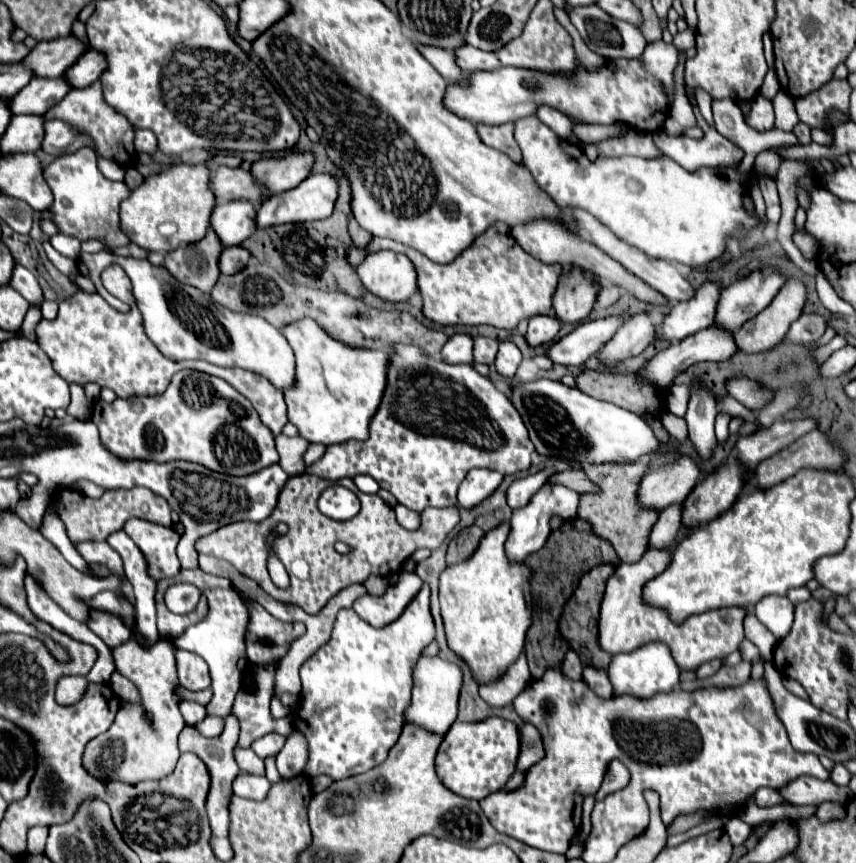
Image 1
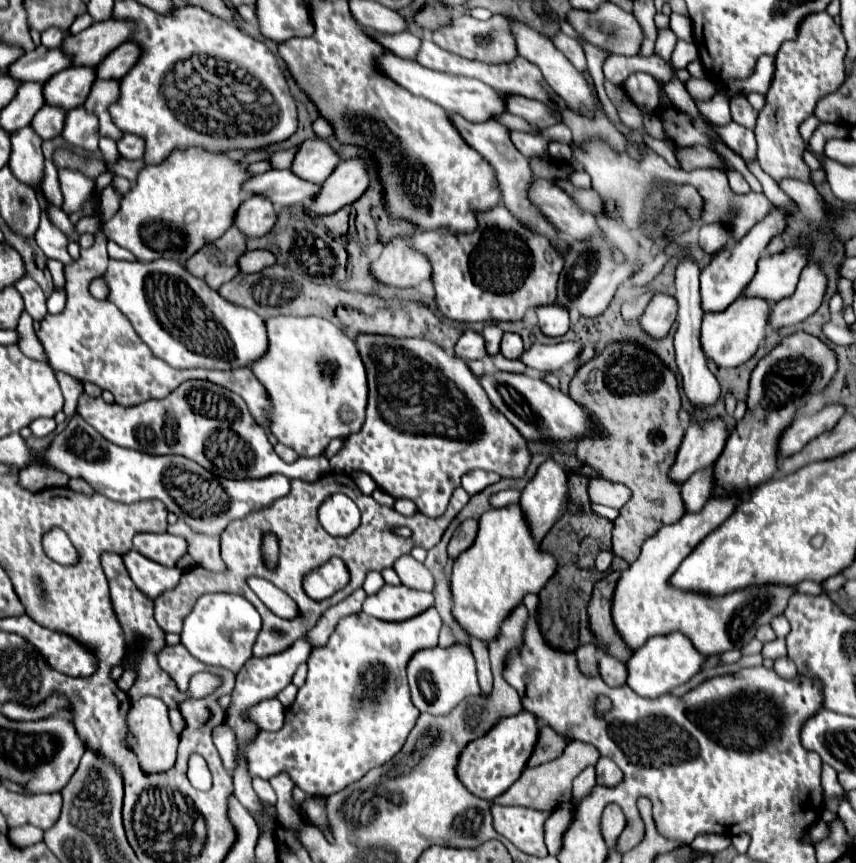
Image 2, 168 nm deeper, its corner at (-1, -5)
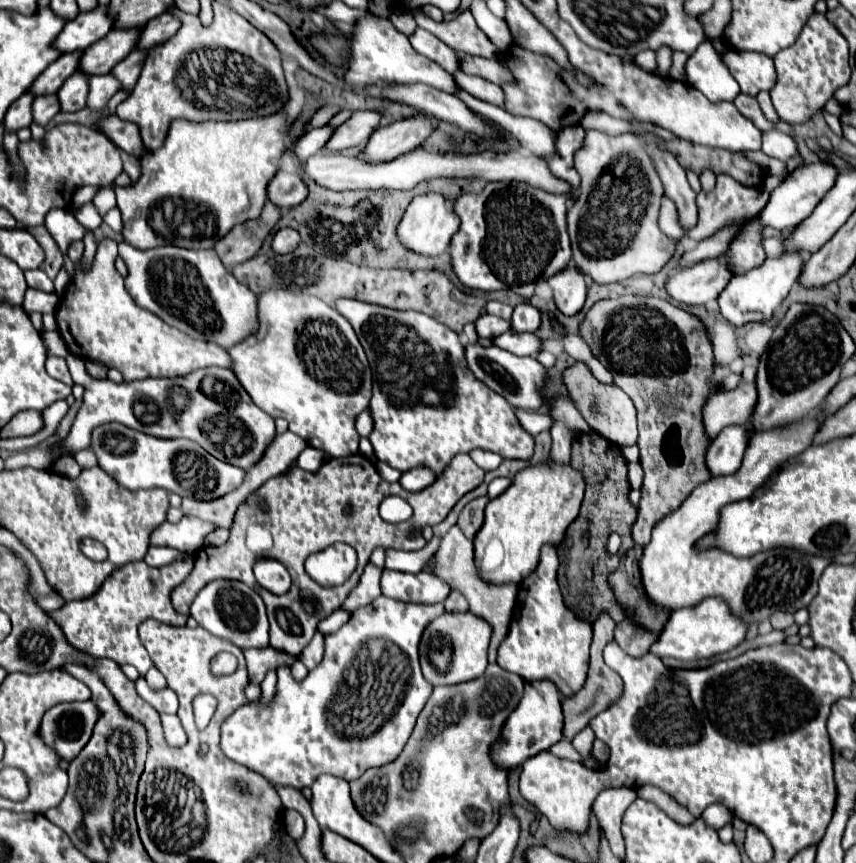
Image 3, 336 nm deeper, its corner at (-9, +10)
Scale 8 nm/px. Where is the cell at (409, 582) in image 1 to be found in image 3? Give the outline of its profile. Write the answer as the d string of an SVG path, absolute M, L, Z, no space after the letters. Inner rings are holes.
M383 571L381 589L385 597L413 601L413 603L443 603L451 587L433 573L401 573L401 571Z

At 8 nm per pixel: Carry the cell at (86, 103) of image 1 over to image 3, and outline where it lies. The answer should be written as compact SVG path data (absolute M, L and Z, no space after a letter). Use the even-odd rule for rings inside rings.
M133 49L133 53L129 53L129 57L125 57L121 63L115 65L115 69L111 71L119 81L121 81L121 89L131 91L139 79L141 67L147 59L147 49Z

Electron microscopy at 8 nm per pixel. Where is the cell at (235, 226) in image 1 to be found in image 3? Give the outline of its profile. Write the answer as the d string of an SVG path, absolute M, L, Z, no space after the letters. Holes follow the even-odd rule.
M279 171L277 177L269 183L269 199L275 201L281 209L291 209L305 201L307 197L307 185L297 173Z

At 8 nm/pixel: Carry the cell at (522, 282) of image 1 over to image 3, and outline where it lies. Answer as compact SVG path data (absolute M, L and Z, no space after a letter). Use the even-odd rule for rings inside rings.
M581 125L565 127L555 137L555 153L551 157L543 157L549 171L555 177L559 177L571 185L569 193L555 195L555 193L547 193L539 187L531 187L521 181L511 181L511 183L497 181L497 183L487 183L485 191L479 195L463 193L461 197L457 197L453 209L461 219L461 227L451 239L451 261L453 261L453 269L459 277L459 281L463 285L473 287L473 289L483 289L483 291L513 289L515 293L529 299L539 281L553 277L553 273L559 273L561 269L565 269L569 265L571 243L569 243L569 235L567 235L565 215L567 215L567 201L571 199L571 195L575 193L575 189L579 185L579 173L575 171L573 155L583 147L583 139L585 139L585 129Z

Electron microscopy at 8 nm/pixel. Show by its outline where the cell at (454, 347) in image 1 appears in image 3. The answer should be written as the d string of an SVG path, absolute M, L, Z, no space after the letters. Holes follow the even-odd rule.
M483 313L477 321L475 321L475 327L477 327L477 333L479 337L497 337L497 333L505 333L511 329L511 321L505 321L501 317L495 317L495 315L487 315Z

